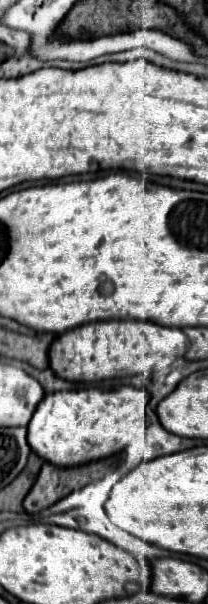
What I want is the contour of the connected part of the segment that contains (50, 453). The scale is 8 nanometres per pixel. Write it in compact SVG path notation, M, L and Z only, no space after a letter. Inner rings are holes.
M120 386L114 390L82 388L82 390L62 390L62 392L46 394L38 404L32 420L28 422L28 444L40 458L58 466L78 466L112 456L124 450L132 438L144 432L148 412L156 414L156 409L148 406L148 398L150 398L148 390L136 386Z

